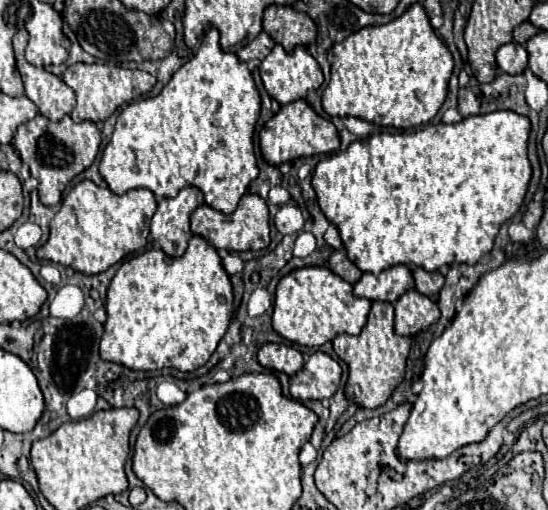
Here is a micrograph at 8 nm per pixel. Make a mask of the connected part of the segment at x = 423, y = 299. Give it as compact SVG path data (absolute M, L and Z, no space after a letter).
M408 289L396 303L396 333L398 335L416 335L422 329L428 329L432 323L440 319L438 303L430 297L418 293L416 289Z

